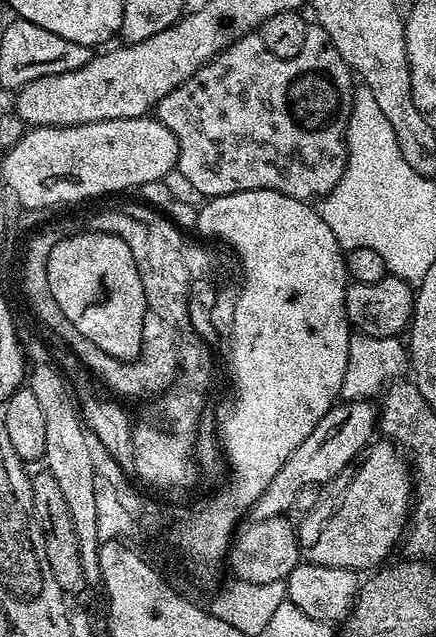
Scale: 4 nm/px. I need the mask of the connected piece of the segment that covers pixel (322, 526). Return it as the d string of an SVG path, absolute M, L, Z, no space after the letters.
M378 438L354 460L354 470L345 469L337 480L352 484L340 514L334 518L334 487L322 492L314 509L297 525L298 547L303 561L332 566L374 570L391 559L390 551L399 547L410 519L412 507L412 469L397 444Z

